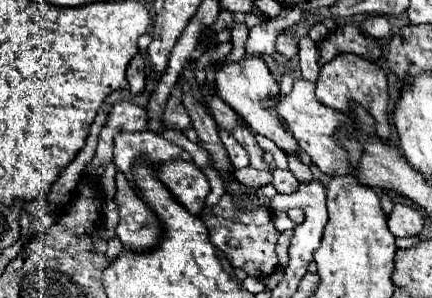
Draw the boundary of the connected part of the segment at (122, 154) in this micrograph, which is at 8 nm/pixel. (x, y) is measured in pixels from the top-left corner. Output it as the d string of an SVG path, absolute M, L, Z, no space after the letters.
M153 131L119 133L115 137L115 165L117 165L117 169L123 171L127 177L131 177L131 167L139 159L151 161L151 163L163 163L163 161L171 161L171 159L193 161L185 149L163 139L161 133L153 133Z

